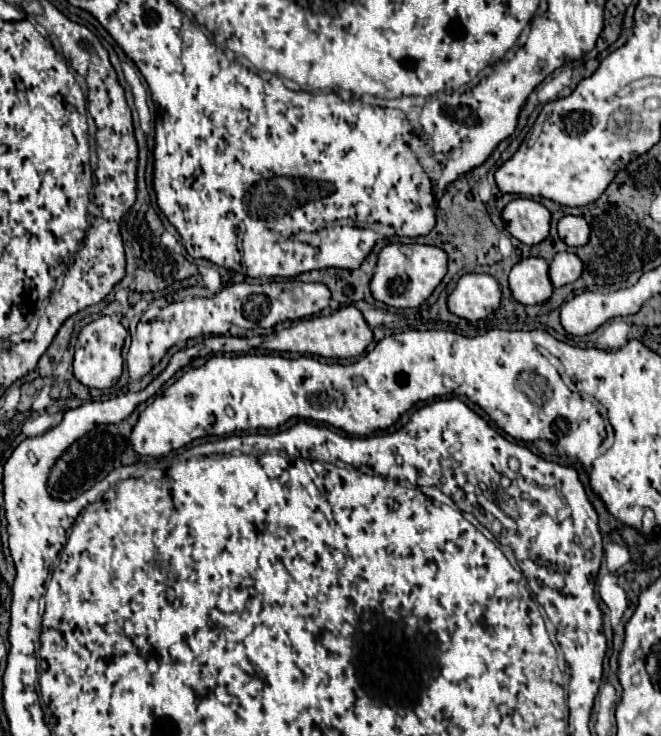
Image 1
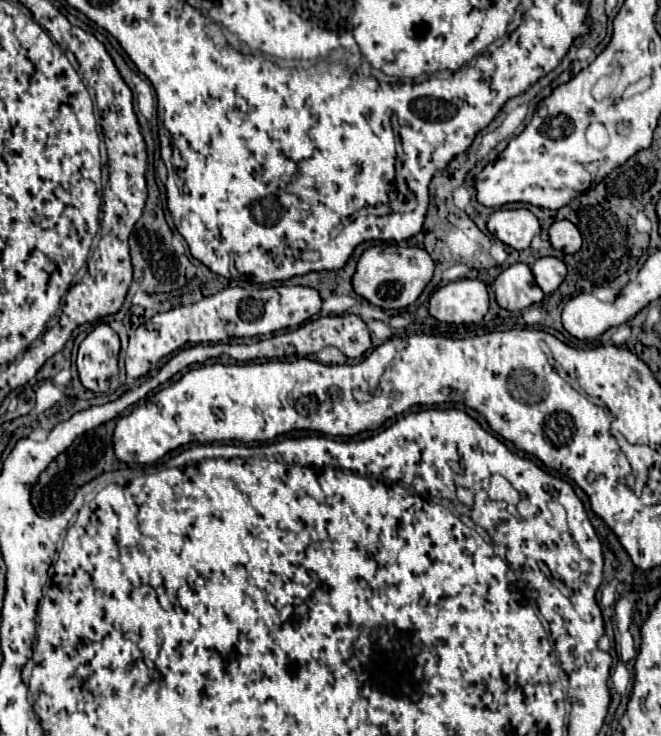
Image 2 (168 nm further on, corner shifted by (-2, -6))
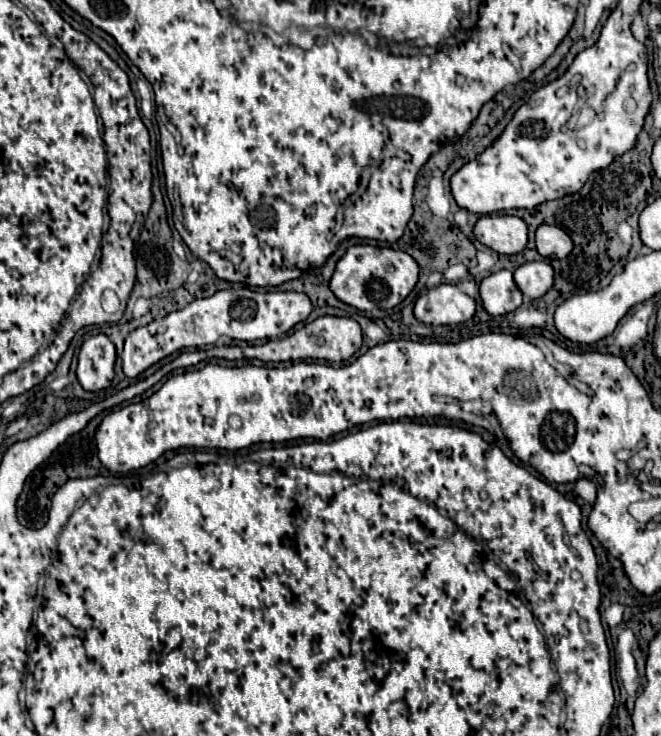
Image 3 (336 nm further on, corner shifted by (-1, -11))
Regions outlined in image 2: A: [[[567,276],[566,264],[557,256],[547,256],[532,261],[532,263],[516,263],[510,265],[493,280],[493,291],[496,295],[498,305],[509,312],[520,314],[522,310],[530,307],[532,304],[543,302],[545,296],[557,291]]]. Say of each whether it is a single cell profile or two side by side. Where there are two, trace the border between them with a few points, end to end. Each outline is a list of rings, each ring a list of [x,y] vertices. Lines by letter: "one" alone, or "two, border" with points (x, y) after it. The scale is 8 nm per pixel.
A: two, border (530, 263), (529, 268), (533, 280), (545, 295)

